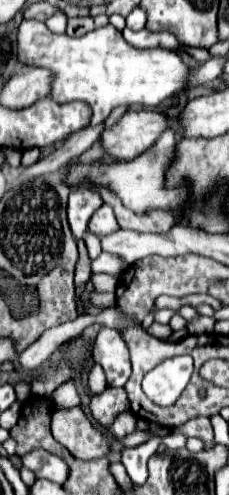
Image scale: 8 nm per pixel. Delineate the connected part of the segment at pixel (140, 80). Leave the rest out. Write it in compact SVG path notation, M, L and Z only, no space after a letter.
M22 20L18 46L20 62L42 66L56 74L50 94L56 102L64 104L82 100L90 104L94 112L92 126L102 124L118 106L160 106L168 102L172 96L188 90L188 76L194 74L178 52L164 48L134 48L112 24L78 38L70 38L68 34L50 32L44 22Z

